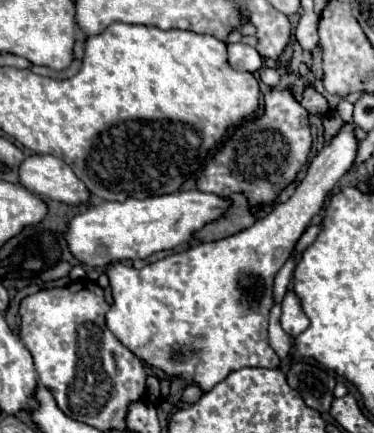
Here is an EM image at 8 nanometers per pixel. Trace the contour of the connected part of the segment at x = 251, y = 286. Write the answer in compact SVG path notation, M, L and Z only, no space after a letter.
M344 123L332 143L312 159L296 193L286 203L276 205L252 227L218 241L194 243L142 269L126 267L122 263L110 265L106 273L110 277L114 303L106 313L106 327L138 359L142 359L150 367L164 371L168 377L186 379L188 383L202 387L204 393L220 383L230 371L242 367L278 367L280 359L268 345L268 315L274 307L274 277L284 261L290 257L298 237L322 209L326 195L350 169L356 157L356 149L358 145L354 127L352 123Z

